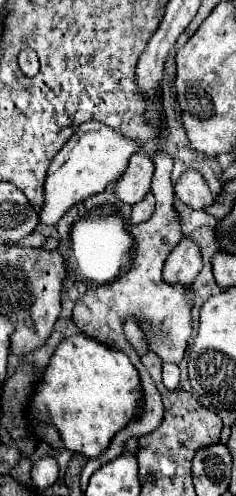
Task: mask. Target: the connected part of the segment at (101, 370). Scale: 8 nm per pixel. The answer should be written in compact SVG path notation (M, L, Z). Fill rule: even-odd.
M78 333L66 337L56 347L40 383L34 387L26 421L28 429L36 431L38 443L98 459L108 449L112 437L126 427L140 407L140 377L128 357Z

